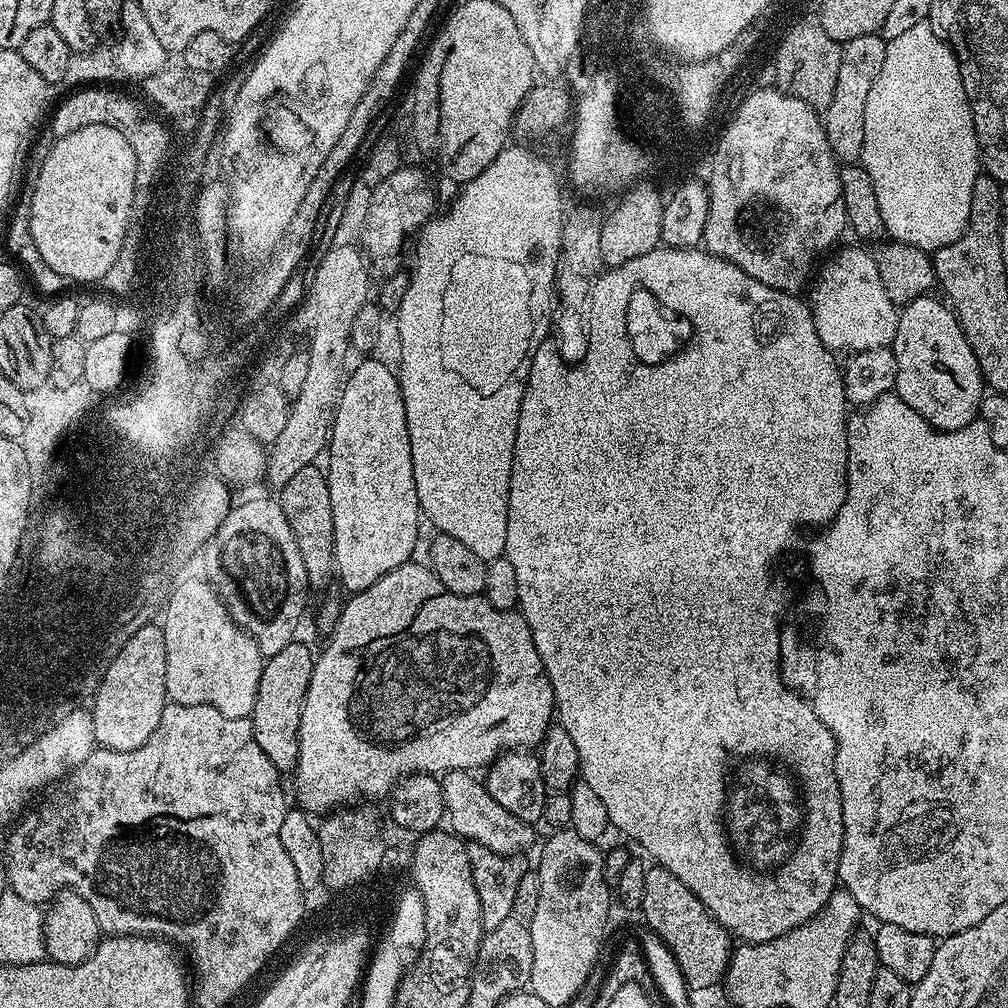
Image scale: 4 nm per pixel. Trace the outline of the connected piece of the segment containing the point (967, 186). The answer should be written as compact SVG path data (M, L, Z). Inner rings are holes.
M927 22L919 24L898 34L898 38L888 41L886 58L882 61L882 70L878 70L878 78L874 78L874 86L870 86L870 95L866 97L866 122L864 125L866 131L862 137L862 154L859 163L866 170L866 174L870 176L870 182L874 182L874 194L878 198L878 210L882 210L885 233L897 244L909 244L929 254L934 254L942 246L950 246L950 242L958 242L958 238L962 238L970 218L974 182L982 175L980 143L978 134L974 130L974 114L970 114L970 102L966 98L966 90L962 86L960 64L956 61L956 55L952 53L948 43L942 38L938 38L938 34L934 34L931 24Z

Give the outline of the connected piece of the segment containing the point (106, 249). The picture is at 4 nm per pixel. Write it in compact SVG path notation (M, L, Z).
M82 126L82 130L74 130L74 134L53 139L50 154L46 154L46 162L42 162L42 166L35 169L34 176L36 176L36 185L31 185L30 188L32 193L30 234L34 234L34 243L37 244L39 252L42 254L42 262L46 262L46 266L58 270L58 274L62 274L69 282L76 283L77 280L80 284L88 284L91 280L92 283L100 281L118 258L123 239L126 238L127 224L130 222L134 195L132 187L138 182L136 159L134 150L130 150L130 142L126 142L126 138L122 138L122 134L118 134L118 130L114 130L114 126Z

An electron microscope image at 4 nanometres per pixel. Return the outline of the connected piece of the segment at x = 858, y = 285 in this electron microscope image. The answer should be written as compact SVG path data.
M846 248L834 255L815 275L808 305L823 345L833 352L890 348L897 333L899 311L882 284L873 253Z

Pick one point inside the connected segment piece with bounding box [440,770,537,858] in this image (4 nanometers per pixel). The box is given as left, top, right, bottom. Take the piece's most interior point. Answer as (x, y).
(471, 814)

